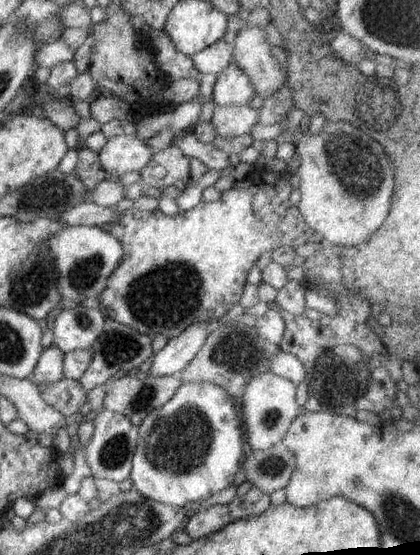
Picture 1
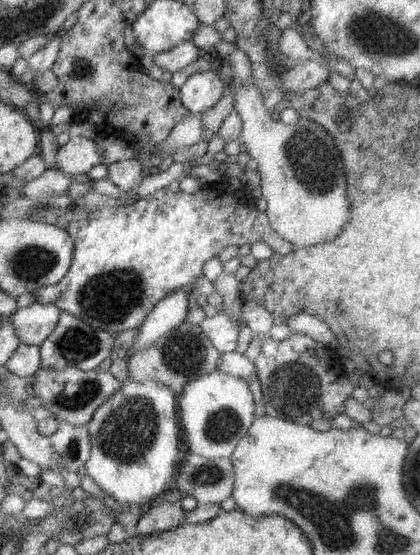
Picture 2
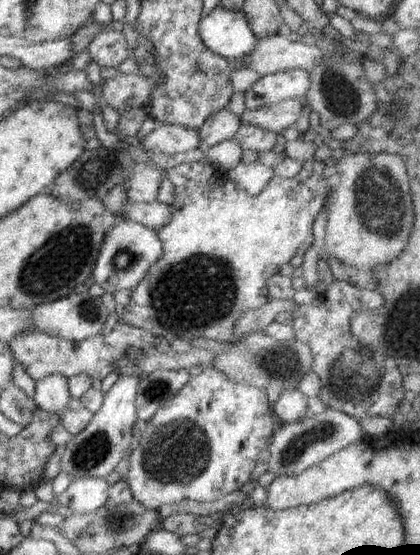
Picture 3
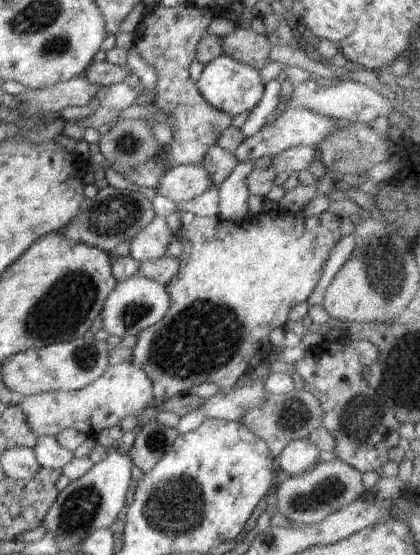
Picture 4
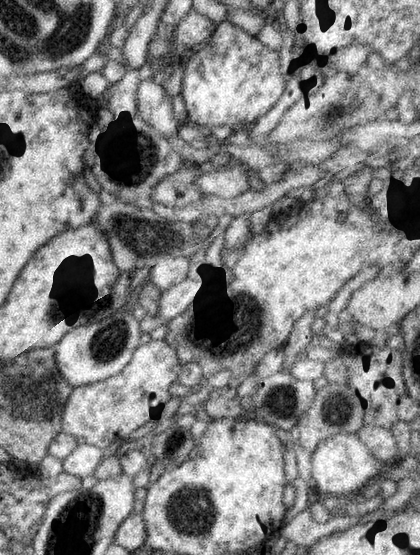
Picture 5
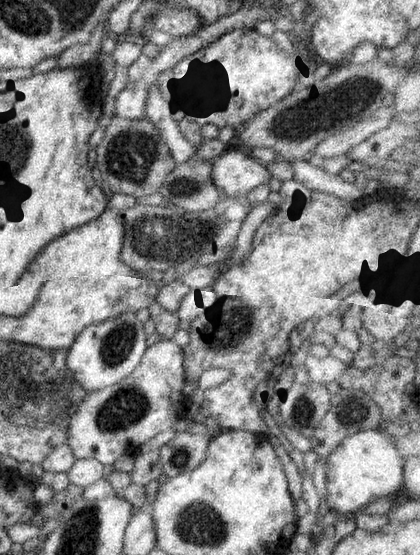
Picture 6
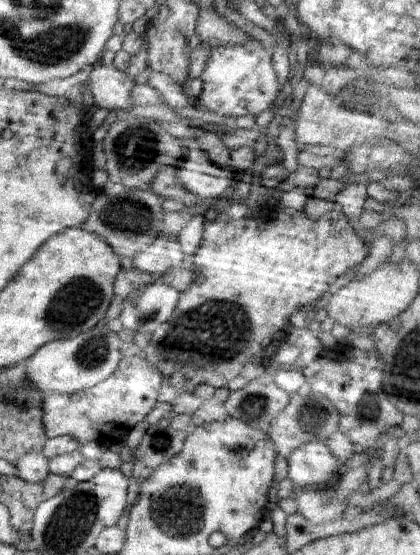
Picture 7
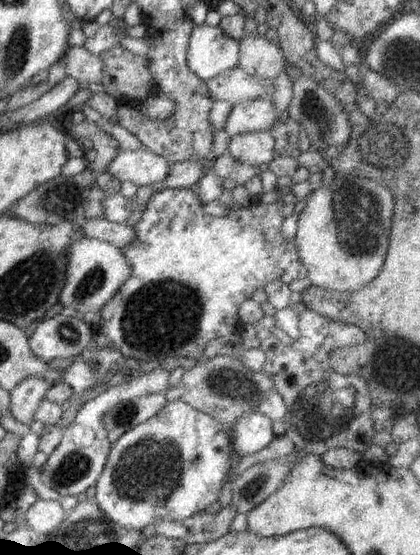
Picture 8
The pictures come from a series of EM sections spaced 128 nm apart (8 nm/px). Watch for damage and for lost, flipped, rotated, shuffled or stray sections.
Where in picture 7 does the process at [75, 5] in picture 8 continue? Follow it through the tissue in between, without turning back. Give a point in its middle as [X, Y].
[135, 0]

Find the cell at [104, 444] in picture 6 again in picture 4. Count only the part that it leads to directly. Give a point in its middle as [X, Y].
[123, 390]

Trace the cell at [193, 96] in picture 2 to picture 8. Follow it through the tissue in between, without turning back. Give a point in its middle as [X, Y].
[256, 115]

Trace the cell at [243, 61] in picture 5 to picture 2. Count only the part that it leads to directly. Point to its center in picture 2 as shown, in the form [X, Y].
[167, 23]

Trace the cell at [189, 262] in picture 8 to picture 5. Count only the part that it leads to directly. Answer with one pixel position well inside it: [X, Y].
[302, 258]

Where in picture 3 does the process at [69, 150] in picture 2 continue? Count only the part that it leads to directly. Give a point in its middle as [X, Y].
[167, 139]

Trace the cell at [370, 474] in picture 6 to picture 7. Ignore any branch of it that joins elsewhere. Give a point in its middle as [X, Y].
[314, 465]

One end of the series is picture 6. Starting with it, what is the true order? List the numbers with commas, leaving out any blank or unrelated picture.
6, 5, 7, 4, 3, 8, 1, 2

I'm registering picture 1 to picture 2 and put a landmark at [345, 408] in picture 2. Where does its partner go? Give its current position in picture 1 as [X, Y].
[388, 396]

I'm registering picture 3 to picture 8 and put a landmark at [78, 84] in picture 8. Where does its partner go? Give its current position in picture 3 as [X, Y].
[85, 64]

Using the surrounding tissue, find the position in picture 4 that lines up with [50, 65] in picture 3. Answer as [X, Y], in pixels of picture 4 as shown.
[42, 115]

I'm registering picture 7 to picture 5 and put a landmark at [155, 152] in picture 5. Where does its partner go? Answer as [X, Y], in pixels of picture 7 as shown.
[165, 146]

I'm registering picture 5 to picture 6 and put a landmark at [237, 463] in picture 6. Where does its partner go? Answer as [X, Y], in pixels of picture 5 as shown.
[234, 457]

